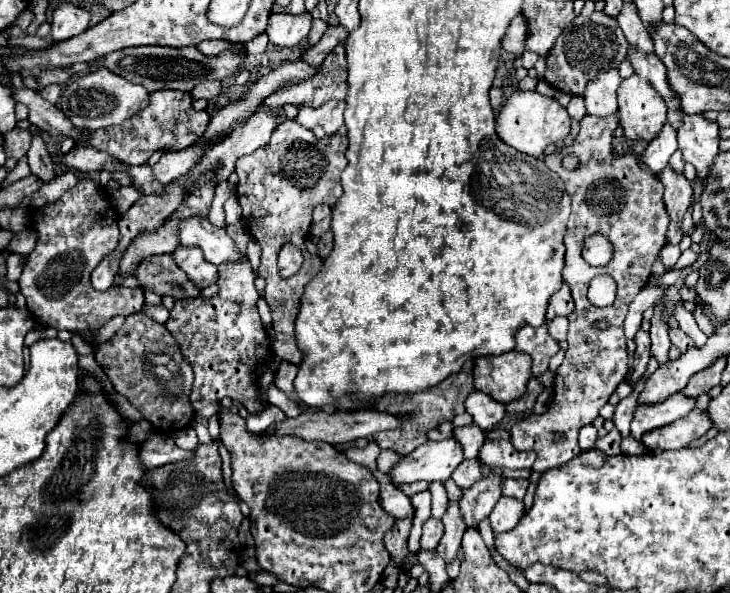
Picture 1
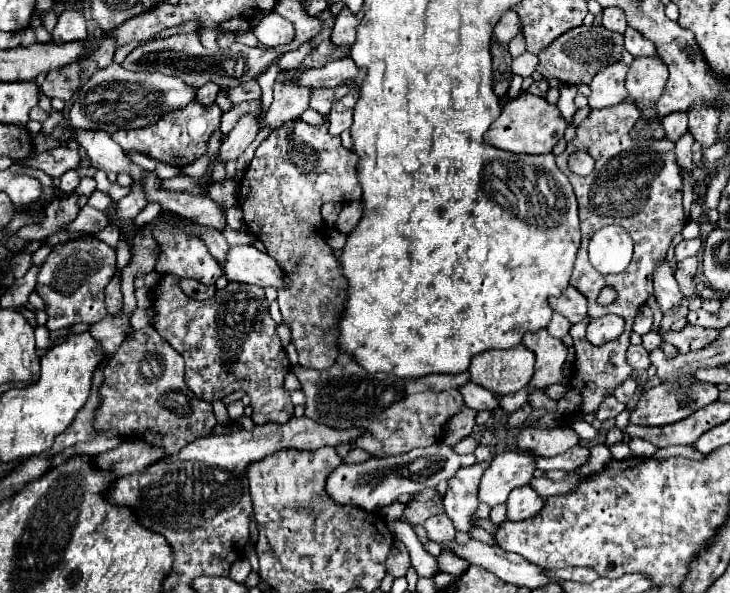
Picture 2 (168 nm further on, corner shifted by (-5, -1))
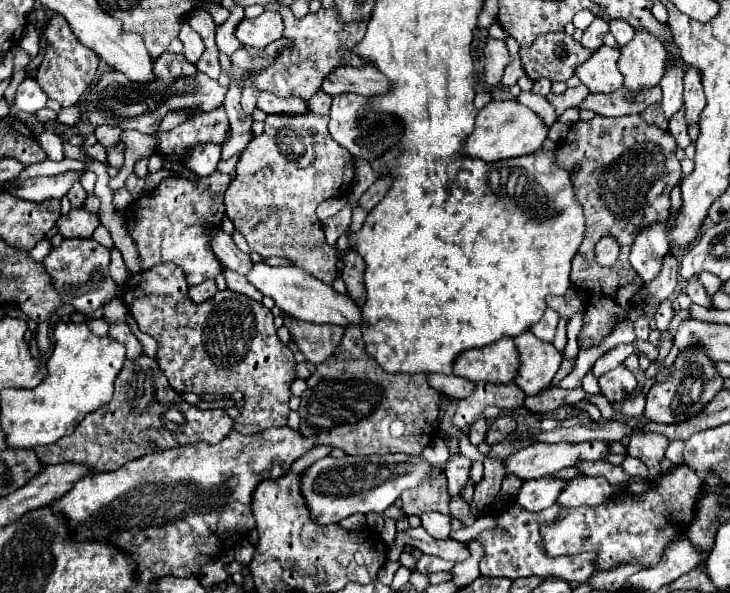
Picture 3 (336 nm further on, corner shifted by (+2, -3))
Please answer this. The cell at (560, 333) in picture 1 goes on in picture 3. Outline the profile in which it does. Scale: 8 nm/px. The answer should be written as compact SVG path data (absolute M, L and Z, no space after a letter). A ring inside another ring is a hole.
M546 309L544 317L542 317L536 325L532 325L532 333L534 333L538 339L542 339L542 341L552 341L554 335L556 335L558 321L560 321L558 313L552 311L552 309Z

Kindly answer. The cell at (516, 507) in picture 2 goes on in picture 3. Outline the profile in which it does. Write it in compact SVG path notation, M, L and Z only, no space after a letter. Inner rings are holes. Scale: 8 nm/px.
M552 477L524 481L522 487L518 489L514 501L530 513L540 513L546 507L552 507L556 503L556 493L560 489L564 489L564 485L566 485L566 481L558 481Z

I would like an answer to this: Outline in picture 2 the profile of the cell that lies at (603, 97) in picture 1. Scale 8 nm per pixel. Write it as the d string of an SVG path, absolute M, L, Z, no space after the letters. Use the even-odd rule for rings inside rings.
M623 61L603 67L603 71L599 71L589 85L591 87L589 107L603 109L623 103L627 99L625 75L627 75L627 65Z

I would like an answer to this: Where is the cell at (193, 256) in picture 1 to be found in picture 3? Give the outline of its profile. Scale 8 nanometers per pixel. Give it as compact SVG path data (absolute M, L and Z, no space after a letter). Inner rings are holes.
M218 171L208 177L200 177L198 181L172 175L162 179L152 193L146 193L130 203L124 217L128 233L136 243L142 271L152 269L158 263L174 263L186 273L188 285L198 285L220 275L220 261L212 253L208 237L204 237L204 221L216 221L216 225L222 223L222 193L228 189L228 185L230 175Z

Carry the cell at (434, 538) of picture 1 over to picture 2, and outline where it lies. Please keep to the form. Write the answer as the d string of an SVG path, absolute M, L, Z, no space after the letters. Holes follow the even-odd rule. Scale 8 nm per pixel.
M433 515L423 523L427 535L431 541L443 543L443 541L453 541L455 539L455 525L451 523L451 519L447 519L447 515Z

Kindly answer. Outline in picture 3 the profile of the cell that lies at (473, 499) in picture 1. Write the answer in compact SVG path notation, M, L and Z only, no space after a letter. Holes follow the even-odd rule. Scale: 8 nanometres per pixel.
M588 441L580 445L532 443L504 459L504 473L506 477L516 475L522 481L540 479L548 473L552 475L558 469L572 467L576 463L576 457L596 461L596 459L604 459L606 455L608 455L608 445L600 441Z

